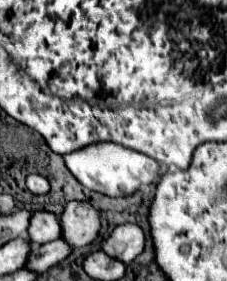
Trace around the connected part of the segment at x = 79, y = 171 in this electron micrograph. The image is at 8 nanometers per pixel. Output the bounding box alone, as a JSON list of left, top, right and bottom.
[64,143,160,197]

